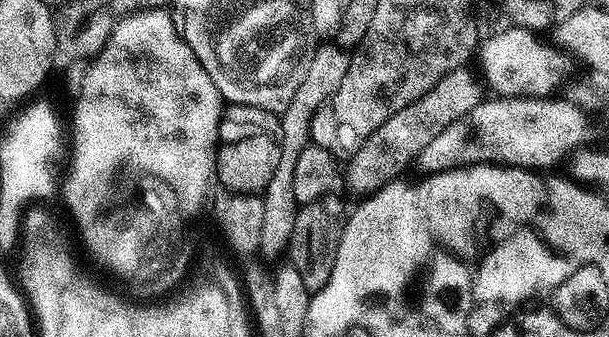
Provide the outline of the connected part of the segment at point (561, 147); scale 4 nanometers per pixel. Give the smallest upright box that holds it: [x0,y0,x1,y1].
[415,97,586,175]

